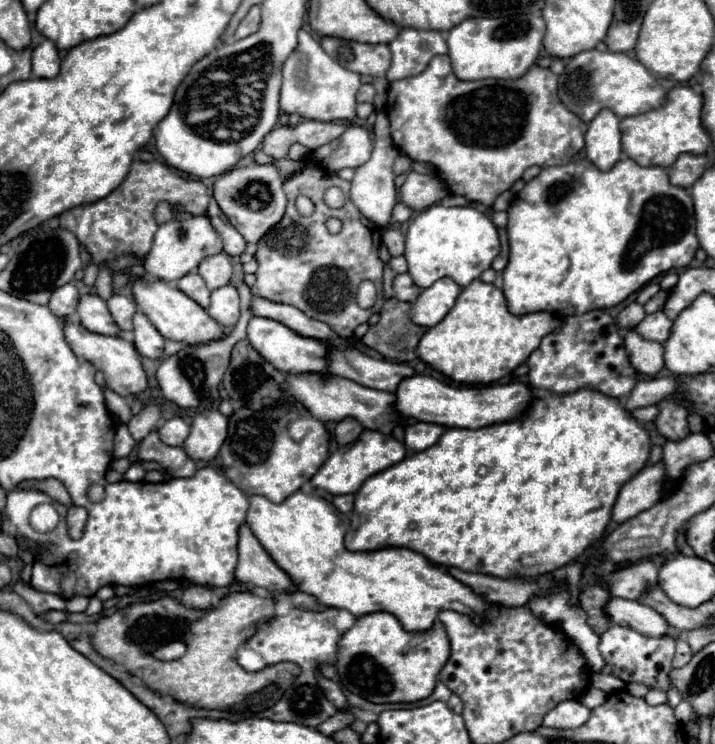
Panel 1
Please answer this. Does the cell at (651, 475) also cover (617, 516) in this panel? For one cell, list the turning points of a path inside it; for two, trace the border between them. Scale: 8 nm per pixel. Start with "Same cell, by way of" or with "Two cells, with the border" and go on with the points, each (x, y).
Same cell, by way of (640, 494), (637, 505)

